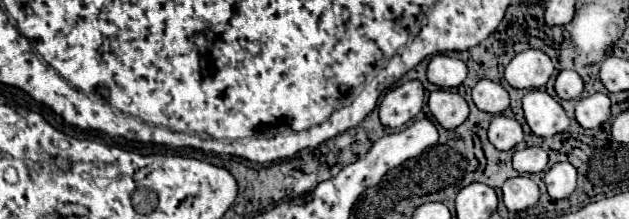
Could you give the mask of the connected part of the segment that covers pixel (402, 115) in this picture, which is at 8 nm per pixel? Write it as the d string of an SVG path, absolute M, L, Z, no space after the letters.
M413 79L413 81L405 81L403 85L391 89L381 105L379 105L379 117L381 123L387 127L401 127L407 121L411 121L423 107L423 85Z

